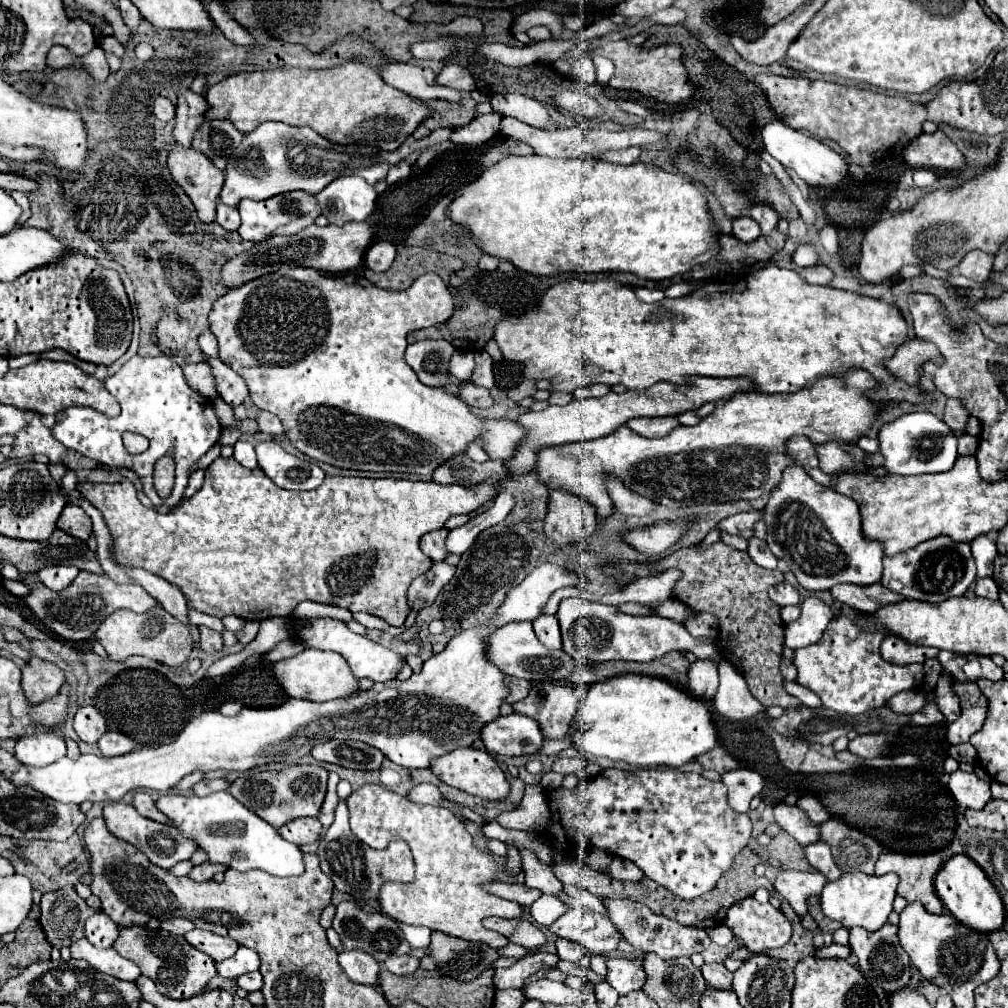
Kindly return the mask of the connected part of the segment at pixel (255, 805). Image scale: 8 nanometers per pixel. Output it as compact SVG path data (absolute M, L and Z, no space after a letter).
M290 765L282 771L244 773L230 783L228 791L260 819L270 823L274 829L280 829L298 817L318 817L326 795L326 779L328 771L320 765Z

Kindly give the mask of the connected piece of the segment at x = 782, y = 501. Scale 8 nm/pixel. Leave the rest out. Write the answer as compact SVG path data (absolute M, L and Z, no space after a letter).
M790 467L784 473L784 481L770 493L770 499L766 503L766 517L768 525L768 547L772 553L776 553L778 559L782 559L790 571L796 575L798 583L810 591L824 591L832 589L840 583L852 583L860 587L876 585L882 581L882 569L884 569L884 545L878 539L868 539L862 531L862 515L856 501L852 501L846 495L840 495L832 491L830 487L824 487L816 483L802 467Z

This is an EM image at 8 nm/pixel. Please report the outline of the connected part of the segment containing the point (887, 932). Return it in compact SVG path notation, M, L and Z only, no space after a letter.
M886 923L882 929L870 933L862 927L852 927L850 929L850 947L860 959L860 971L864 973L866 979L876 981L886 993L892 993L900 987L906 987L910 981L910 957L906 951L900 947L898 941L898 927Z

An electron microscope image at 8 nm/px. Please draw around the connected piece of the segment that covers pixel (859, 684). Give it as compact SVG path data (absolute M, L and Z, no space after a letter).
M836 615L822 639L810 647L794 649L794 665L798 669L796 683L808 687L822 699L822 705L836 713L864 713L886 705L900 691L916 689L924 683L924 667L920 663L894 665L880 655L886 631L870 631L852 615Z

